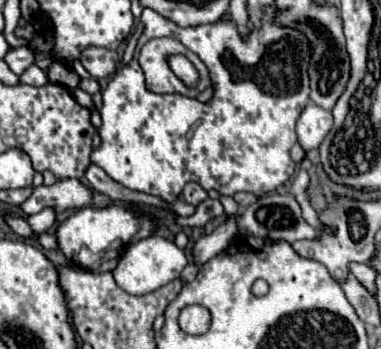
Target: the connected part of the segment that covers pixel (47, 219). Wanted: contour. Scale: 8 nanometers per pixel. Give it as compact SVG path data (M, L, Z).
M44 209L44 211L40 211L40 213L28 217L28 223L30 223L30 227L34 229L36 235L50 231L52 225L54 225L54 221L56 221L56 213L54 213L54 209Z

